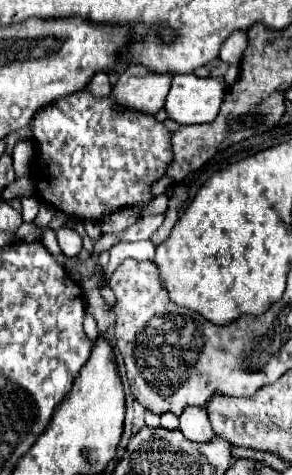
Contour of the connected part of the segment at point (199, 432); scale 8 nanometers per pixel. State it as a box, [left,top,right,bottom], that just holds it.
[179,406,215,442]

